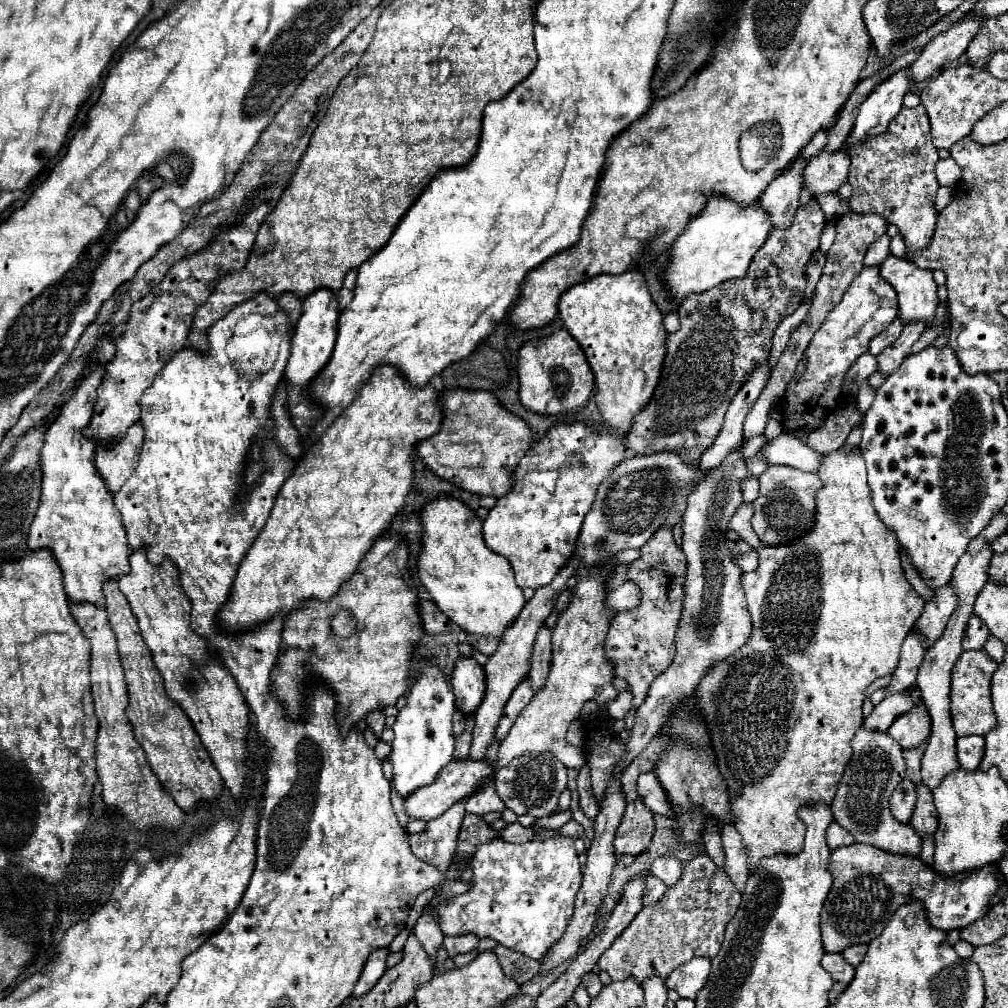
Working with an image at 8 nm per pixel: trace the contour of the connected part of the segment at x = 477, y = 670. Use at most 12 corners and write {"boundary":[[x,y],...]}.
{"boundary":[[462,656],[450,684],[456,708],[474,714],[486,676],[474,658]]}

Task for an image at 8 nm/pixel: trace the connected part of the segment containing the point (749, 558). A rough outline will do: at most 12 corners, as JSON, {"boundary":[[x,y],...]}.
{"boundary":[[758,553],[733,555],[743,573],[758,567]]}

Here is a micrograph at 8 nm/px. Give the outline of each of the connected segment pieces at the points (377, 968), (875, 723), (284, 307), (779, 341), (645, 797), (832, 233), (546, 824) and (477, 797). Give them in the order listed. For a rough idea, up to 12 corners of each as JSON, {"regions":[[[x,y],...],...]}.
{"regions":[[[390,950],[370,954],[352,996],[362,996],[386,972]],[[888,694],[864,720],[866,730],[886,732],[890,724],[920,698]],[[282,294],[278,306],[296,326],[302,314],[302,300],[294,294]],[[810,302],[780,322],[774,334],[770,366],[786,346],[792,330],[806,318]],[[654,772],[638,776],[638,796],[656,814],[674,816]],[[835,223],[827,224],[820,236],[819,250],[824,255],[836,236]],[[558,812],[554,816],[536,819],[532,827],[560,828],[572,820],[572,812]],[[494,782],[468,798],[466,814],[502,812]]]}

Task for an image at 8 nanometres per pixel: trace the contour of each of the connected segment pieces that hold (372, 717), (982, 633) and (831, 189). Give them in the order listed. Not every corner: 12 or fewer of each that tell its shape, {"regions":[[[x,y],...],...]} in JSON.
{"regions":[[[382,710],[370,712],[368,726],[380,736],[386,720]],[[970,616],[964,650],[984,650],[990,636],[988,626]],[[820,152],[804,168],[814,200],[848,180],[846,152]]]}

